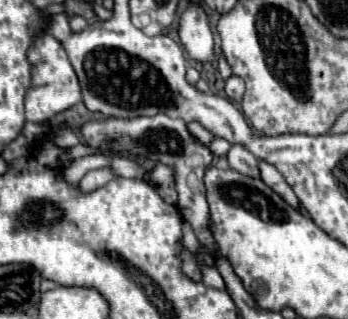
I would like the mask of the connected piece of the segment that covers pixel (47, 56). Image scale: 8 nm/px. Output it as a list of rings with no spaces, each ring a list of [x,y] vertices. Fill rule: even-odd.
[[[39,32],[35,42],[27,50],[27,60],[31,64],[31,86],[25,92],[25,118],[27,122],[45,122],[59,112],[81,102],[81,88],[75,70],[63,52],[63,46],[47,32]]]

